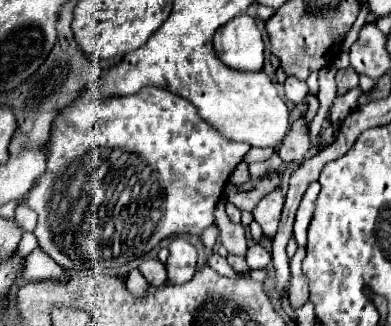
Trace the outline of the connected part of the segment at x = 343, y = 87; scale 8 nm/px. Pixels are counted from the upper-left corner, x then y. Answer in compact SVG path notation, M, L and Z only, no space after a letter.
M354 68L338 70L338 74L336 74L336 82L338 82L338 90L336 90L336 94L342 96L344 92L356 88L356 86L358 86L358 80L360 80L360 74L358 74Z

